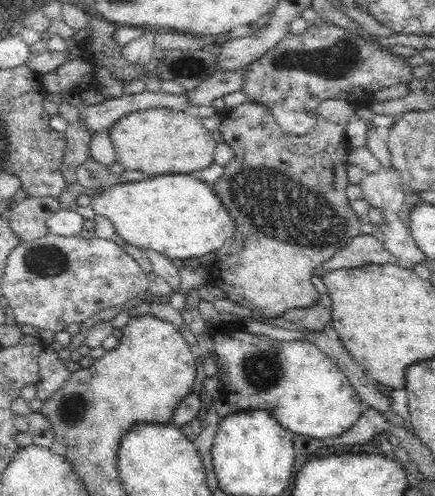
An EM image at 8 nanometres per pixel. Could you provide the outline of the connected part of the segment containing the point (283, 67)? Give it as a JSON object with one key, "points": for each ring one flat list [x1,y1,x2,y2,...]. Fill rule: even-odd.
{"points":[[320,18,315,24,308,27,301,34,291,32,285,35,271,50,251,62,243,76,241,91,250,101,269,107,282,134,303,136,315,128,317,124,316,110,325,100,336,99,353,105,357,111,370,108,377,92,399,84,409,85,413,80,413,69,406,58,391,54,379,41,363,38,343,27,328,24]]}

